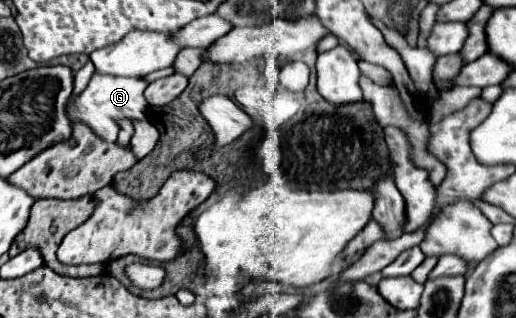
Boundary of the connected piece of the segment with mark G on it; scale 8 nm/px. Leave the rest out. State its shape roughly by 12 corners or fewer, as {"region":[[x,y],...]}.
{"region":[[95,73],[67,113],[115,141],[119,121],[145,121],[147,83]]}

